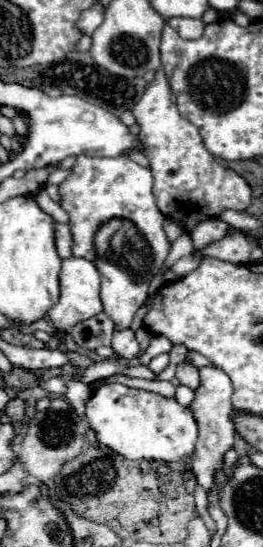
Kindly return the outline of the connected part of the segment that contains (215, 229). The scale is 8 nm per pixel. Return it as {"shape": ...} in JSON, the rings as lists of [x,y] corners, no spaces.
{"shape":[[[206,219],[206,221],[198,223],[194,227],[194,231],[190,231],[188,235],[190,235],[194,247],[202,249],[202,247],[206,247],[212,241],[222,239],[228,233],[228,229],[230,229],[230,225],[224,223],[224,221],[220,221],[220,219]]]}

